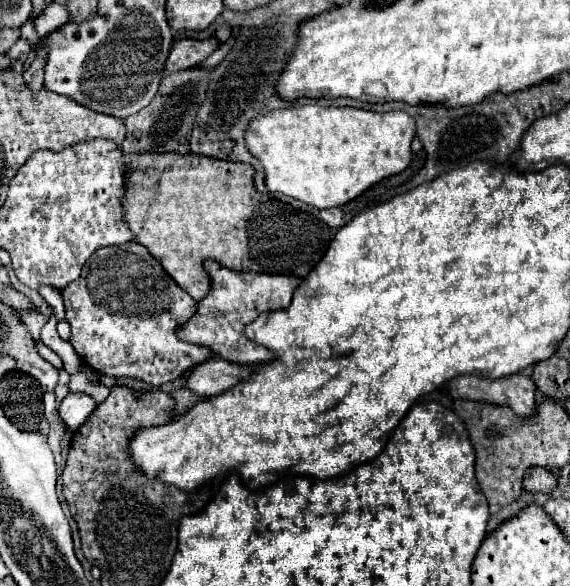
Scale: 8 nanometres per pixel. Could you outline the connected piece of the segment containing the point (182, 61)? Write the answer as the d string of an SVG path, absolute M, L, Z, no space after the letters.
M215 36L205 38L205 40L183 38L183 40L179 40L179 42L173 44L165 68L167 68L169 72L193 68L193 66L201 64L207 56L211 56L219 46L221 46L221 42L219 42Z

